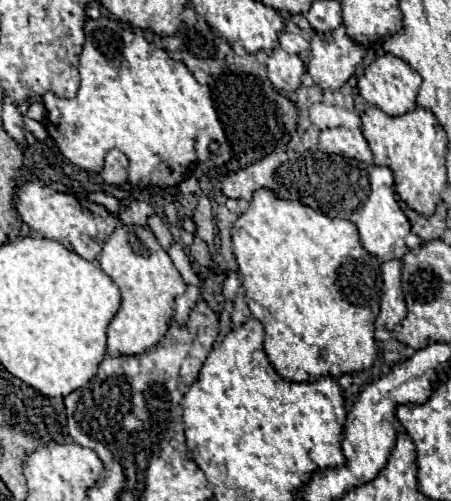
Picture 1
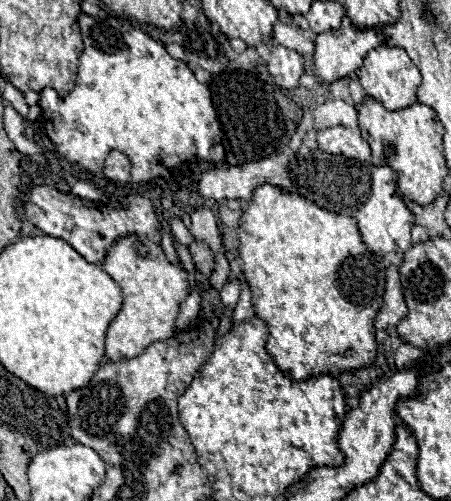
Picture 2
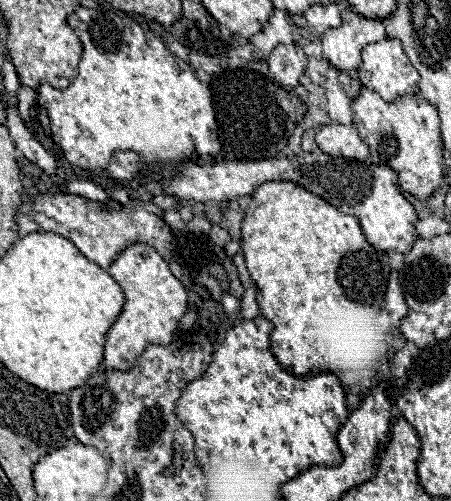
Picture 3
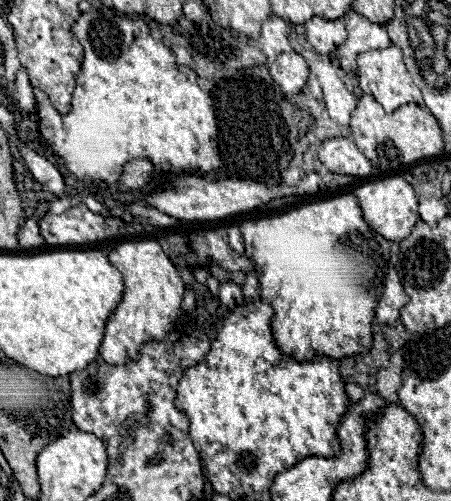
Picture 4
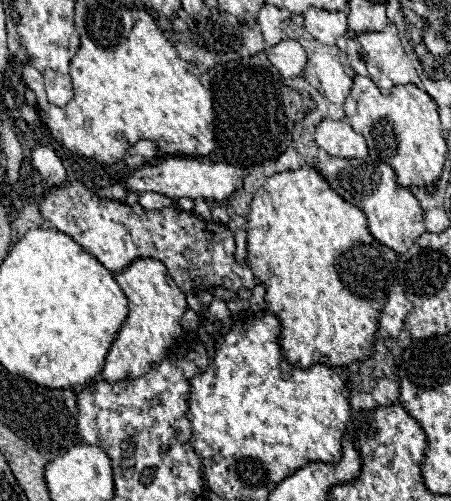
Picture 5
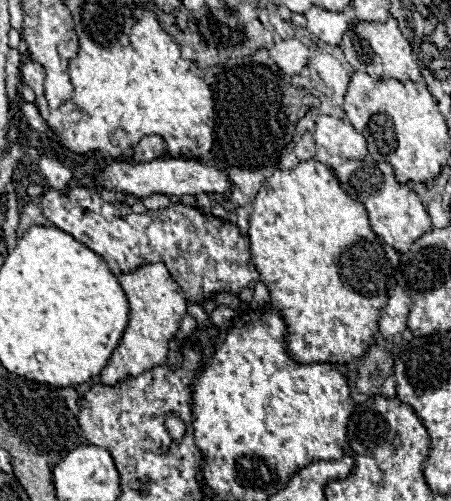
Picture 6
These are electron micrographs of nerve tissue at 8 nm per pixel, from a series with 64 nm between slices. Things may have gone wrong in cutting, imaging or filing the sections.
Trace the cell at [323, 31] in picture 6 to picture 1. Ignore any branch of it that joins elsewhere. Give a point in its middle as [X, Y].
[326, 15]

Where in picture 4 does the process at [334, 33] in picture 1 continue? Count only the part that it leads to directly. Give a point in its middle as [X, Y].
[362, 37]

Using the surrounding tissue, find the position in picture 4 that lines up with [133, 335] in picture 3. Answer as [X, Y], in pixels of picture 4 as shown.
[131, 322]

